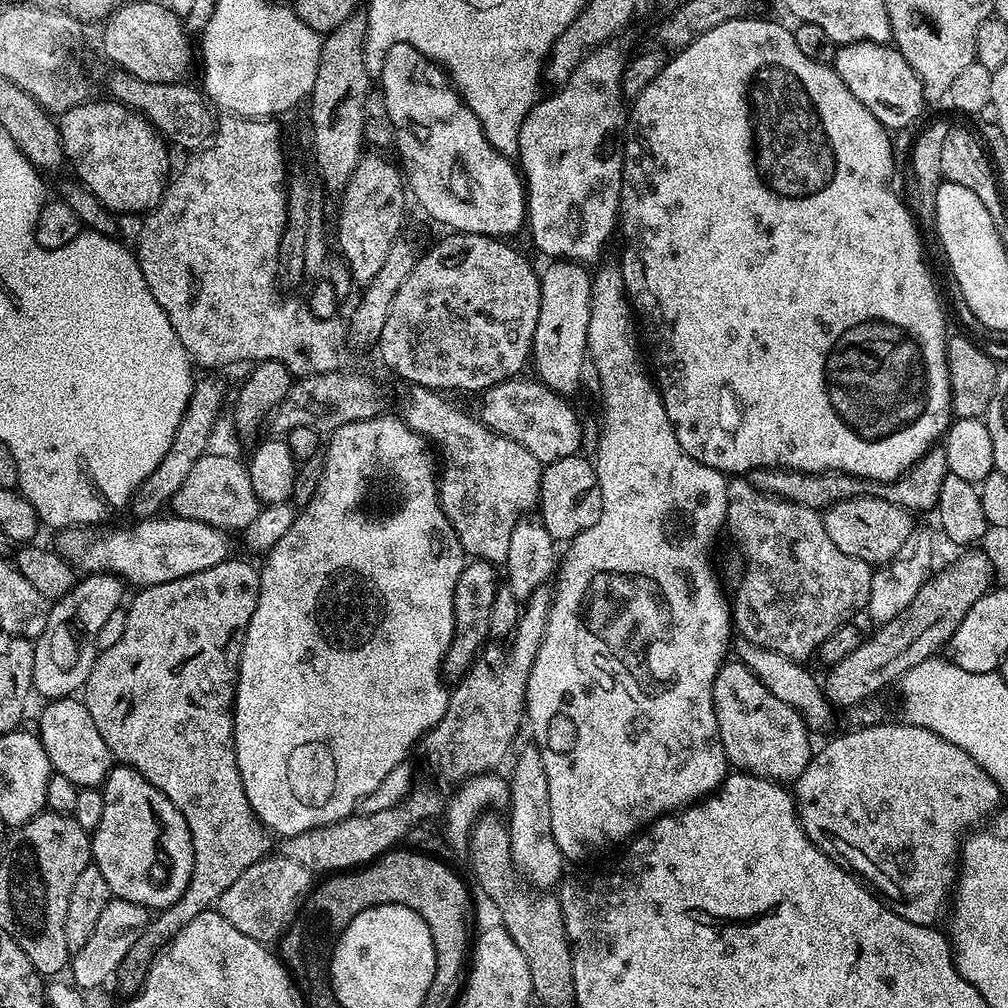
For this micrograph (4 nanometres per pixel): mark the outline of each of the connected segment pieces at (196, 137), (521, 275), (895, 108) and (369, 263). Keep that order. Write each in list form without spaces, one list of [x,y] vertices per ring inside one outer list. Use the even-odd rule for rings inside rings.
[[[116,70],[113,73],[108,80],[107,93],[117,103],[143,114],[171,145],[176,144],[192,152],[202,148],[215,135],[216,118],[208,110],[207,101],[197,89],[195,91],[184,84],[186,82],[146,82],[145,79],[134,78],[128,72]]]
[[[452,232],[448,234],[448,237],[445,240],[440,240],[428,253],[421,255],[413,269],[410,270],[410,274],[406,276],[406,280],[402,282],[401,286],[398,288],[398,292],[394,294],[394,300],[390,303],[390,310],[386,316],[386,322],[384,327],[382,327],[382,332],[380,339],[378,341],[378,349],[380,348],[380,356],[384,359],[384,364],[393,372],[396,376],[401,376],[404,380],[409,380],[407,383],[409,385],[418,387],[418,388],[431,388],[441,394],[452,394],[448,392],[476,392],[476,394],[483,393],[485,390],[494,387],[496,384],[500,384],[505,380],[510,380],[521,375],[520,372],[526,365],[529,363],[531,354],[532,354],[532,339],[534,338],[534,330],[538,326],[538,310],[540,309],[540,276],[538,272],[535,272],[532,269],[531,264],[518,252],[515,252],[511,248],[511,243],[505,242],[503,239],[494,237],[494,236],[479,236],[478,234],[470,234],[469,232]]]
[[[874,42],[845,44],[837,47],[834,67],[850,94],[854,94],[854,98],[889,130],[914,123],[926,105],[923,82],[895,46]]]
[[[361,155],[354,174],[350,174],[346,186],[339,193],[340,218],[336,228],[340,231],[340,252],[348,263],[348,275],[360,286],[369,284],[375,278],[402,232],[406,180],[401,169],[393,164],[384,156]]]

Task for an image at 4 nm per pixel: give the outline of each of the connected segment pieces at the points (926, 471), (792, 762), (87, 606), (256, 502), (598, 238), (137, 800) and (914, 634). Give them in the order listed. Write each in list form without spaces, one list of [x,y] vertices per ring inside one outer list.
[[[937,446],[930,449],[909,472],[905,472],[897,480],[864,480],[861,476],[849,476],[847,472],[799,472],[793,468],[782,467],[756,468],[750,473],[750,479],[759,492],[807,508],[823,510],[850,498],[873,496],[882,498],[882,502],[890,502],[913,514],[919,514],[931,513],[935,509],[938,494],[942,494],[942,481],[949,474],[946,450]]]
[[[725,662],[720,667],[712,683],[712,701],[720,741],[733,769],[767,780],[795,782],[812,761],[814,747],[808,741],[808,725],[795,708],[774,698],[745,664]]]
[[[93,572],[77,579],[72,590],[49,607],[46,630],[34,642],[32,686],[37,693],[40,691],[48,700],[58,700],[83,689],[98,655],[98,630],[121,607],[124,588],[125,581],[120,577],[110,572]]]
[[[206,454],[194,462],[194,470],[186,474],[186,480],[172,496],[171,511],[182,518],[204,522],[229,534],[239,533],[254,522],[254,518],[258,518],[262,507],[260,499],[254,494],[254,486],[250,486],[248,466],[243,459],[212,455]]]
[[[609,42],[593,50],[574,74],[570,74],[567,84],[557,87],[553,96],[537,99],[536,105],[526,114],[518,134],[518,168],[526,189],[526,232],[532,235],[532,244],[538,251],[583,266],[595,265],[601,259],[599,256],[604,252],[604,243],[611,238],[612,232],[614,236],[618,228],[624,173],[622,145],[626,99],[622,78],[626,57],[616,46]]]
[[[113,767],[102,791],[102,818],[90,839],[93,861],[106,878],[109,893],[149,910],[163,910],[178,902],[194,866],[194,846],[186,818],[162,790],[146,782],[133,768]]]
[[[968,550],[949,568],[935,573],[918,590],[914,602],[890,622],[875,629],[876,636],[861,639],[858,650],[842,662],[827,669],[828,677],[823,677],[822,687],[828,701],[837,709],[848,708],[871,698],[875,692],[883,690],[887,684],[895,685],[904,673],[918,662],[926,662],[937,655],[940,647],[951,641],[954,630],[966,618],[966,610],[978,602],[993,587],[994,575],[990,558],[981,550]]]

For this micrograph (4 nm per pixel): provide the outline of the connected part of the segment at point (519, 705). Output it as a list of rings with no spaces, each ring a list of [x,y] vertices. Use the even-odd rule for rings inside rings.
[[[547,587],[534,590],[527,600],[523,601],[520,617],[516,622],[516,628],[512,631],[505,648],[489,643],[476,657],[476,661],[468,668],[467,672],[455,681],[454,687],[448,694],[446,714],[423,737],[422,749],[428,755],[428,760],[434,767],[440,768],[440,776],[451,786],[468,781],[473,776],[481,776],[499,769],[498,766],[508,756],[512,743],[516,740],[516,731],[520,724],[526,720],[526,705],[524,695],[528,685],[528,675],[534,666],[534,658],[538,654],[538,646],[546,634],[546,622],[552,605],[552,592]]]

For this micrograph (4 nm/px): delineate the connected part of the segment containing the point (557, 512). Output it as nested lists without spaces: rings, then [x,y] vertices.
[[[575,454],[545,464],[540,473],[538,519],[544,525],[544,529],[552,535],[553,540],[557,542],[571,542],[575,536],[582,534],[582,530],[590,530],[590,526],[594,526],[594,522],[598,522],[598,518],[602,514],[602,490],[598,486],[596,469],[593,461],[589,457],[587,460],[582,455]]]

